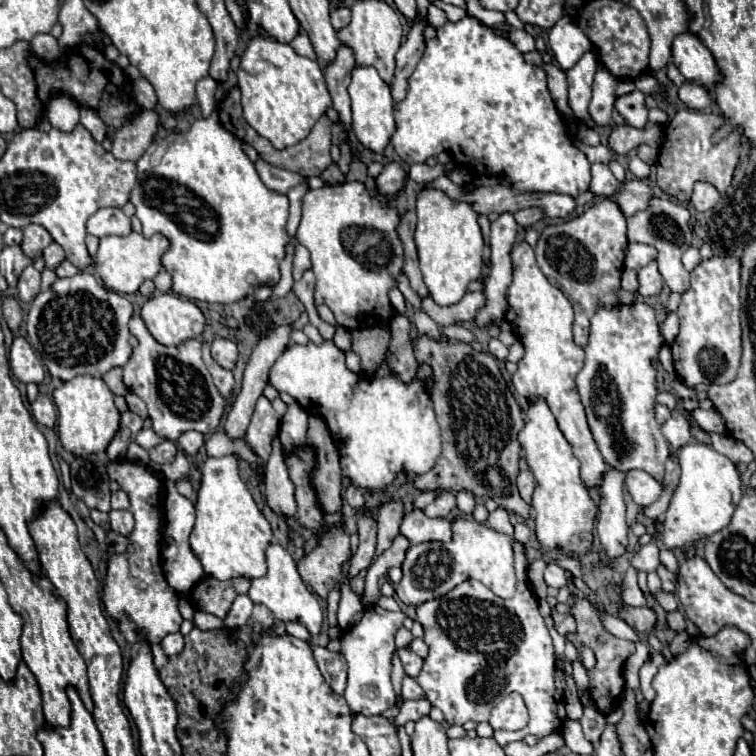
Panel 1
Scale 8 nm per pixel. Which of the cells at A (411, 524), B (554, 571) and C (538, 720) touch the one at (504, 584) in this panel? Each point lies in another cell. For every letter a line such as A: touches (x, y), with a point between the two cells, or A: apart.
A: touches (437, 540)
B: apart
C: touches (483, 583)

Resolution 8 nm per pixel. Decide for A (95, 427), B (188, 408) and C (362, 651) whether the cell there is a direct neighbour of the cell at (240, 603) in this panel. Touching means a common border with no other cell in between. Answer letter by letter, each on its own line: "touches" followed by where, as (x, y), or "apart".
A: apart
B: apart
C: apart

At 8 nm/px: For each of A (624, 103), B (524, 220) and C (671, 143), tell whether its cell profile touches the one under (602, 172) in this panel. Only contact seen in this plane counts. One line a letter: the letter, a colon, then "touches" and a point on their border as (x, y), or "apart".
A: apart
B: apart
C: apart

